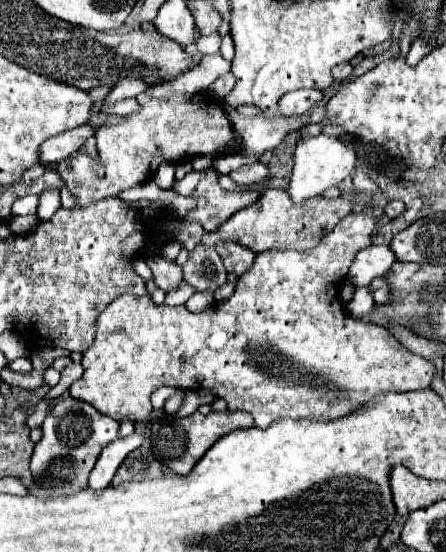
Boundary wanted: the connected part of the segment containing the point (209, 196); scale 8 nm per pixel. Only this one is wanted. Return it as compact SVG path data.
M208 174L198 182L192 196L198 200L196 208L192 208L184 220L198 222L206 232L214 232L224 220L228 220L238 210L252 206L258 200L256 192L228 192L218 184L216 174Z

